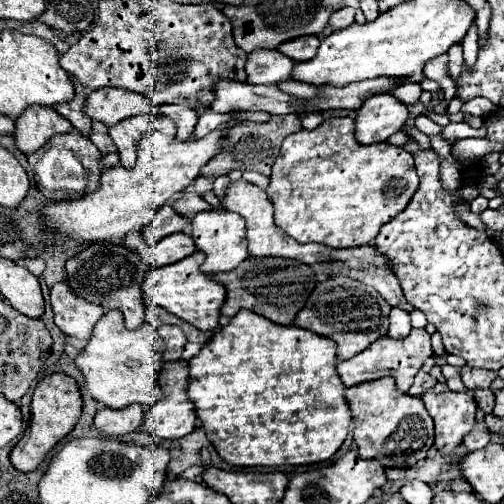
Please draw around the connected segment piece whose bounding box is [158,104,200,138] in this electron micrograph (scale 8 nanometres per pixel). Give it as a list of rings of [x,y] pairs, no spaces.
[[[164,104],[164,106],[158,106],[160,114],[166,114],[168,118],[174,120],[176,128],[178,128],[178,138],[188,138],[198,122],[200,116],[196,116],[198,112],[192,108],[192,106],[182,106],[182,104]]]

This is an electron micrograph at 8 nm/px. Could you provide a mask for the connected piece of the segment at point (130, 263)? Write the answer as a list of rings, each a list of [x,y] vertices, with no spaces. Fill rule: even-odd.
[[[94,242],[66,262],[68,286],[72,292],[106,310],[120,310],[124,314],[126,328],[138,328],[146,322],[146,306],[140,286],[148,272],[150,266],[144,264],[138,252],[112,242]]]

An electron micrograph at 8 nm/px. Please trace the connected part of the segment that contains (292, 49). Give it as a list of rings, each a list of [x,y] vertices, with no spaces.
[[[304,36],[304,38],[296,38],[296,40],[292,40],[292,42],[280,44],[278,50],[280,50],[284,56],[292,58],[294,62],[304,62],[304,60],[314,58],[314,54],[316,54],[316,50],[318,50],[318,44],[320,44],[318,36]]]

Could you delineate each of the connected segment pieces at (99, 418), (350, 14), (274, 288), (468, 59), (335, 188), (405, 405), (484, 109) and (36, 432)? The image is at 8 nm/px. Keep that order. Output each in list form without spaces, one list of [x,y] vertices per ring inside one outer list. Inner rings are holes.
[[[132,404],[122,410],[100,408],[94,416],[94,426],[102,436],[118,438],[138,430],[142,426],[142,418],[144,418],[144,410],[140,404]]]
[[[342,8],[342,10],[334,12],[334,14],[330,16],[330,20],[328,20],[328,26],[322,30],[320,40],[328,38],[328,36],[330,36],[334,30],[340,30],[340,28],[350,26],[352,22],[354,22],[354,8]]]
[[[246,258],[238,268],[230,272],[218,272],[212,276],[226,288],[226,302],[222,314],[232,318],[240,308],[248,308],[274,324],[292,324],[294,316],[304,308],[310,292],[316,286],[316,276],[310,266],[298,260],[286,258]]]
[[[472,22],[472,26],[468,28],[468,32],[462,40],[462,48],[464,48],[464,64],[472,66],[472,62],[476,62],[478,54],[478,28],[476,28],[476,22]]]
[[[326,118],[316,130],[300,130],[284,140],[280,158],[276,158],[268,198],[274,204],[276,226],[298,242],[318,242],[330,248],[356,248],[370,244],[380,228],[400,214],[410,202],[418,186],[418,174],[414,168],[414,158],[402,146],[372,144],[362,146],[354,138],[354,120]]]
[[[390,376],[350,386],[346,388],[344,398],[352,410],[352,438],[362,458],[374,458],[384,468],[410,468],[426,458],[426,452],[434,444],[434,422],[426,412],[422,398],[396,390]]]
[[[474,98],[474,100],[470,100],[470,102],[466,102],[466,104],[462,106],[462,112],[464,112],[464,114],[480,116],[480,118],[486,118],[492,110],[496,112],[496,106],[494,106],[492,102],[488,102],[488,100],[484,100],[484,98]]]
[[[62,372],[42,378],[34,388],[30,412],[32,412],[30,426],[10,452],[10,462],[20,472],[36,470],[38,464],[44,460],[44,456],[76,426],[82,412],[82,396],[80,396],[78,382]]]

